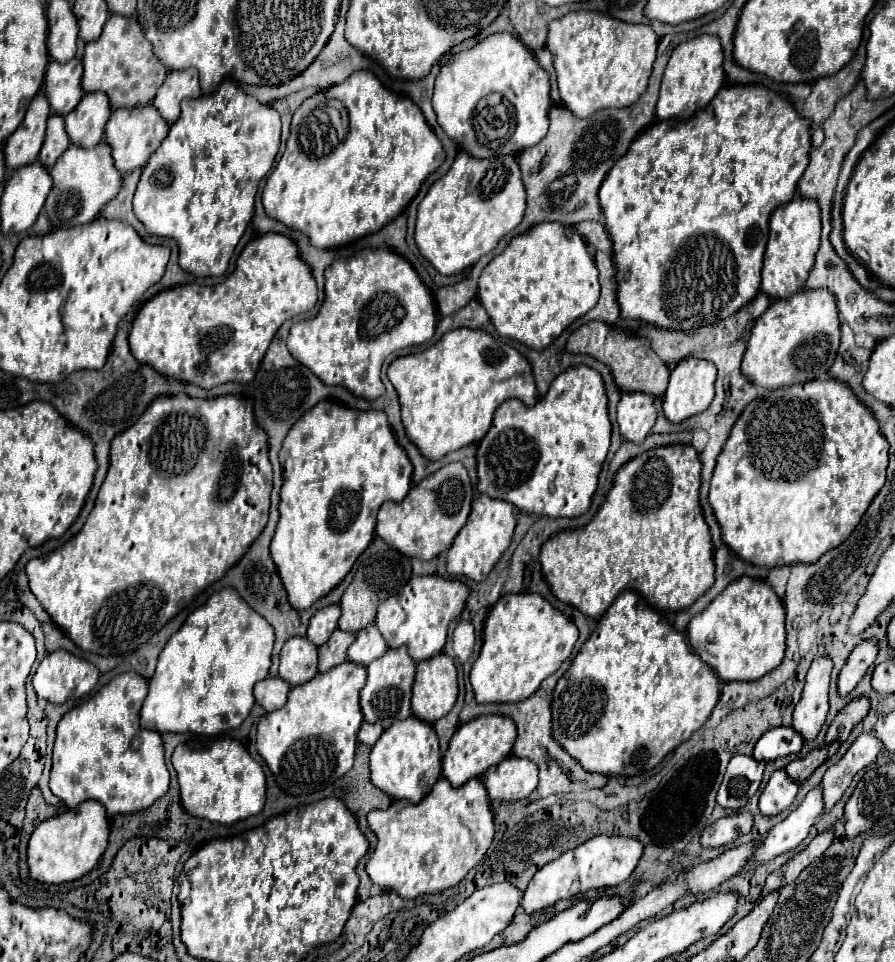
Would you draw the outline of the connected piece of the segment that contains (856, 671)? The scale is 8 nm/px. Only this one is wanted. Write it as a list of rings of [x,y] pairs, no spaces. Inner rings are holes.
[[[875,638],[863,640],[861,644],[857,644],[851,650],[843,670],[839,672],[839,694],[841,696],[845,696],[847,692],[851,692],[857,686],[857,682],[863,678],[867,668],[875,662],[877,650],[879,650],[879,646],[877,646]]]

